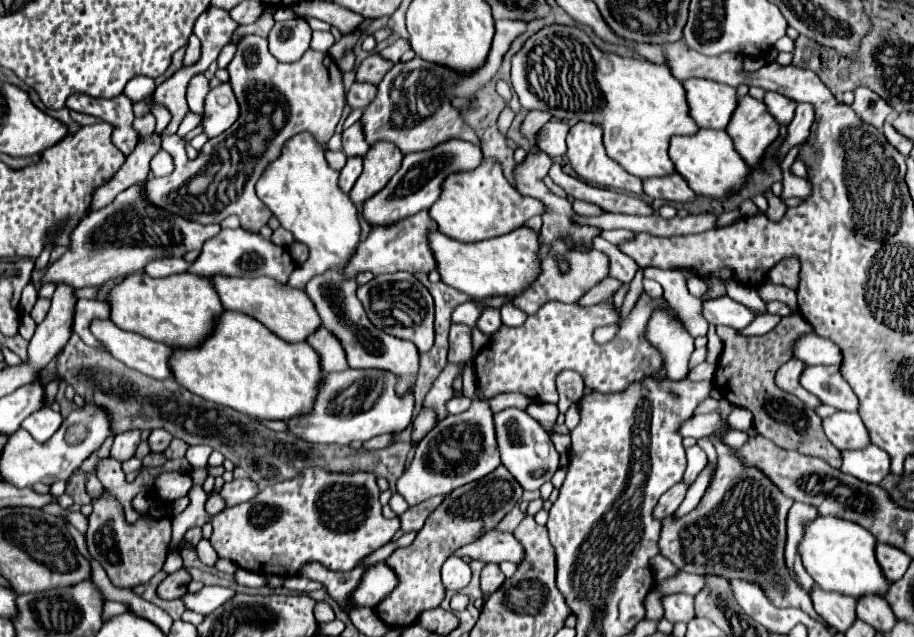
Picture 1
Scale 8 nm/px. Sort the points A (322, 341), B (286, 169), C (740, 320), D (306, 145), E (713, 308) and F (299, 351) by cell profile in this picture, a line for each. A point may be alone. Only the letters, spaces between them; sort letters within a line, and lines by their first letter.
A
B D
C E
F

